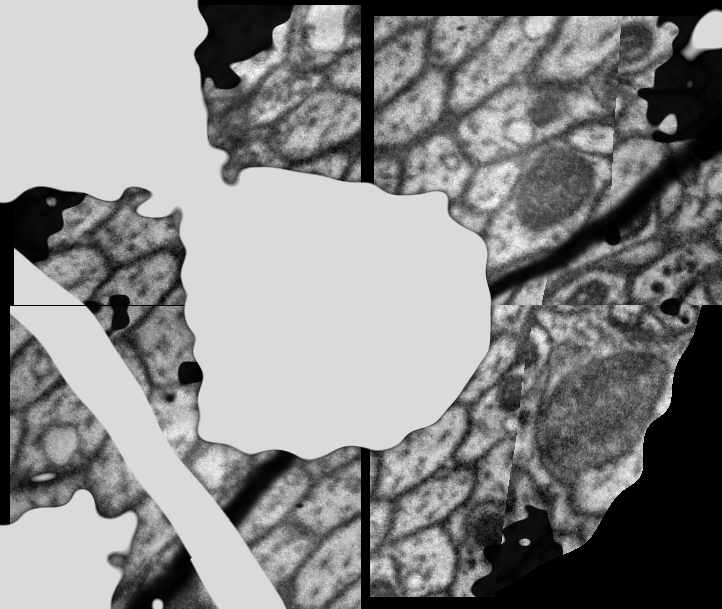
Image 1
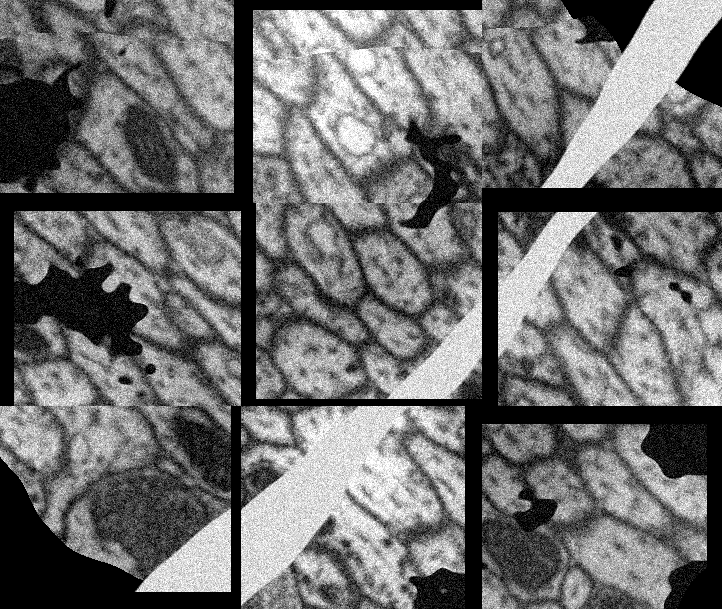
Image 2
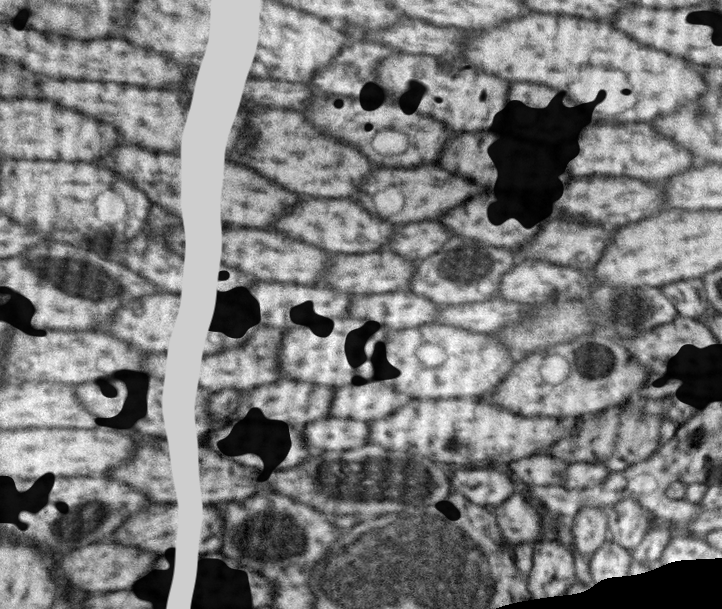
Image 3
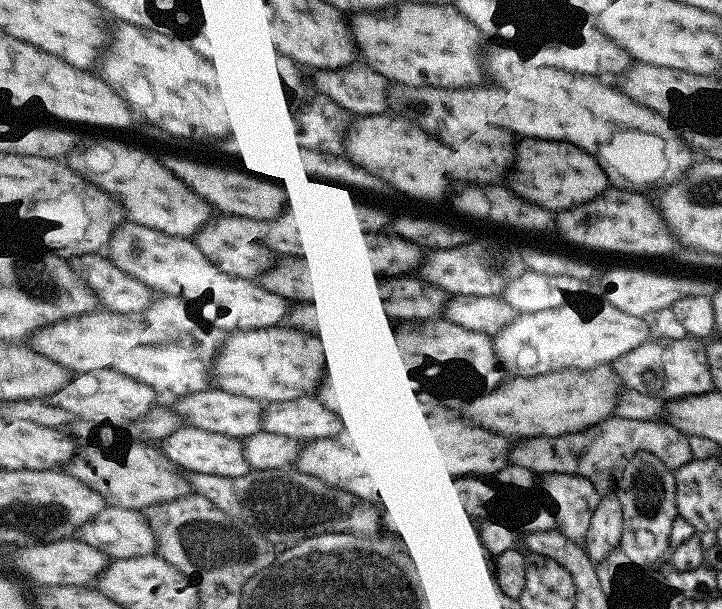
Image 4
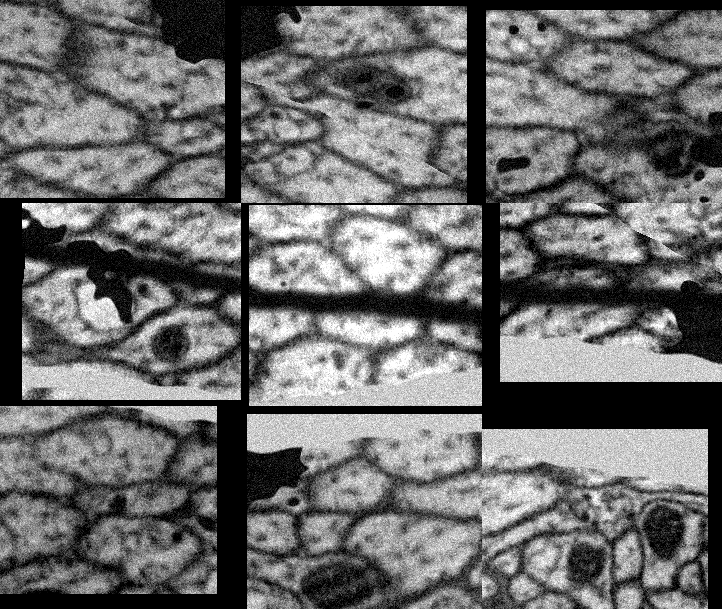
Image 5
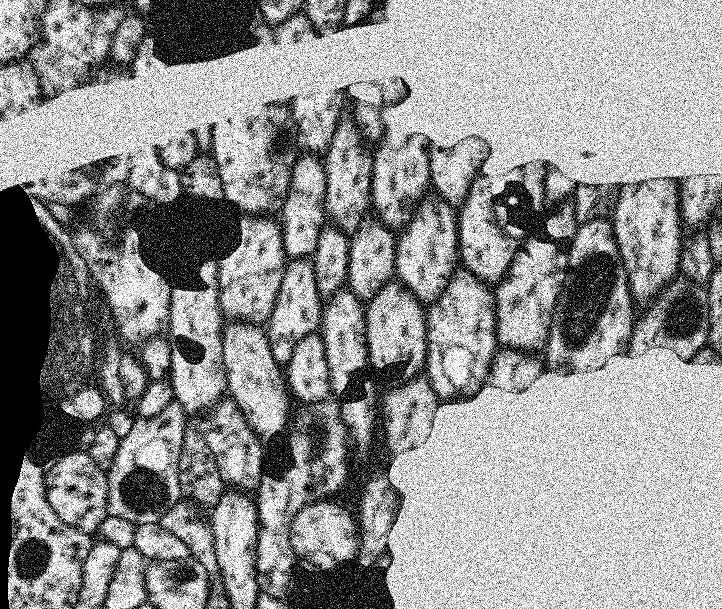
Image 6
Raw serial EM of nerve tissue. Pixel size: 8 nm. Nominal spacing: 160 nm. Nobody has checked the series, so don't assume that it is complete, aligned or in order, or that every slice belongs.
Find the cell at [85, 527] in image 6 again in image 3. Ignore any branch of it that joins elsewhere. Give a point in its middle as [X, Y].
[552, 569]

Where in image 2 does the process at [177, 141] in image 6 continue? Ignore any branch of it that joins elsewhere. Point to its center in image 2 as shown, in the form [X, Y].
[181, 386]

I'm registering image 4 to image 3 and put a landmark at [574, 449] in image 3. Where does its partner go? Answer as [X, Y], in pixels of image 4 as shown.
[584, 469]

